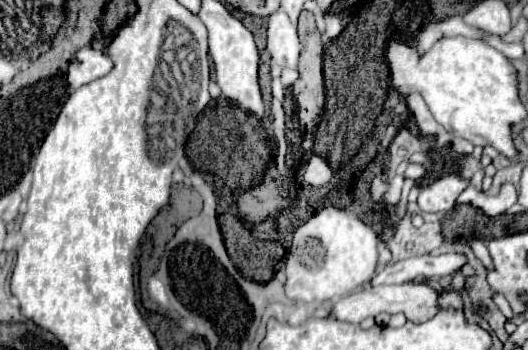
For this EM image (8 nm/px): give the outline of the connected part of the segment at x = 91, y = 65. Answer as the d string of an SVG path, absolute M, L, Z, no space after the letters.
M83 47L81 51L77 51L75 59L69 63L65 81L69 91L73 91L85 83L91 83L107 75L111 69L113 69L113 63L103 51L93 47Z

